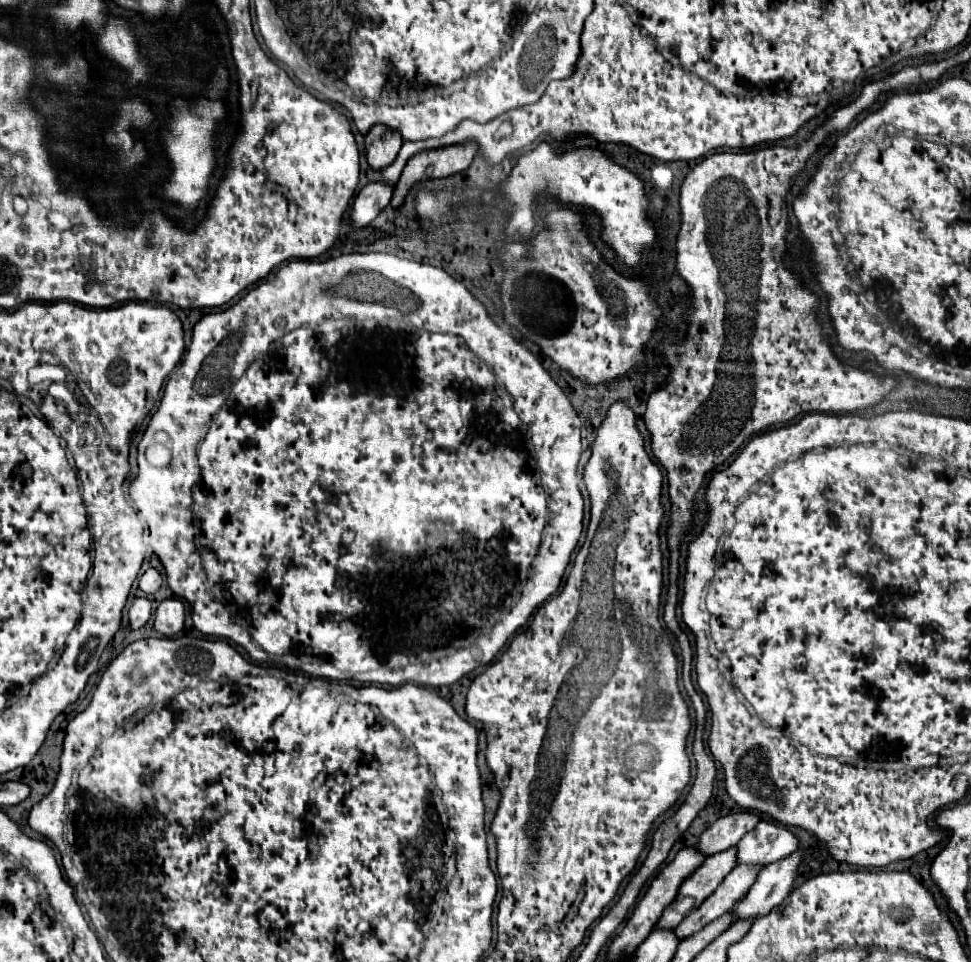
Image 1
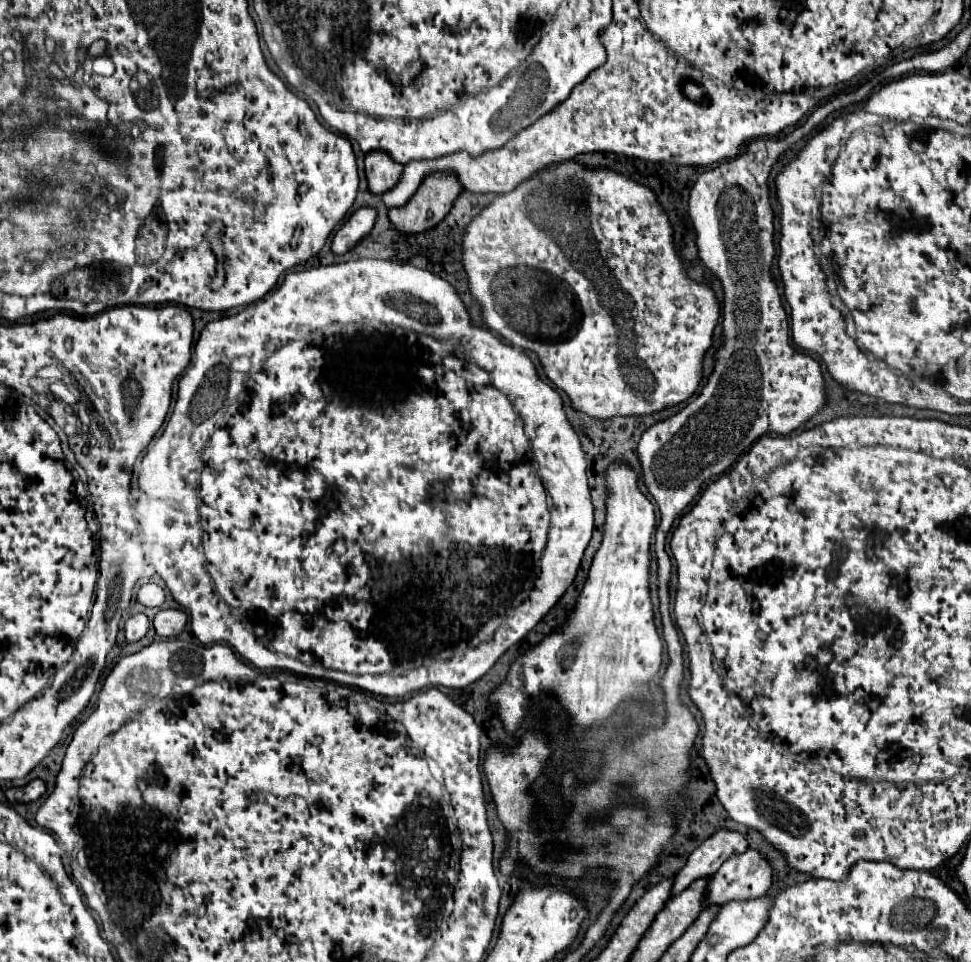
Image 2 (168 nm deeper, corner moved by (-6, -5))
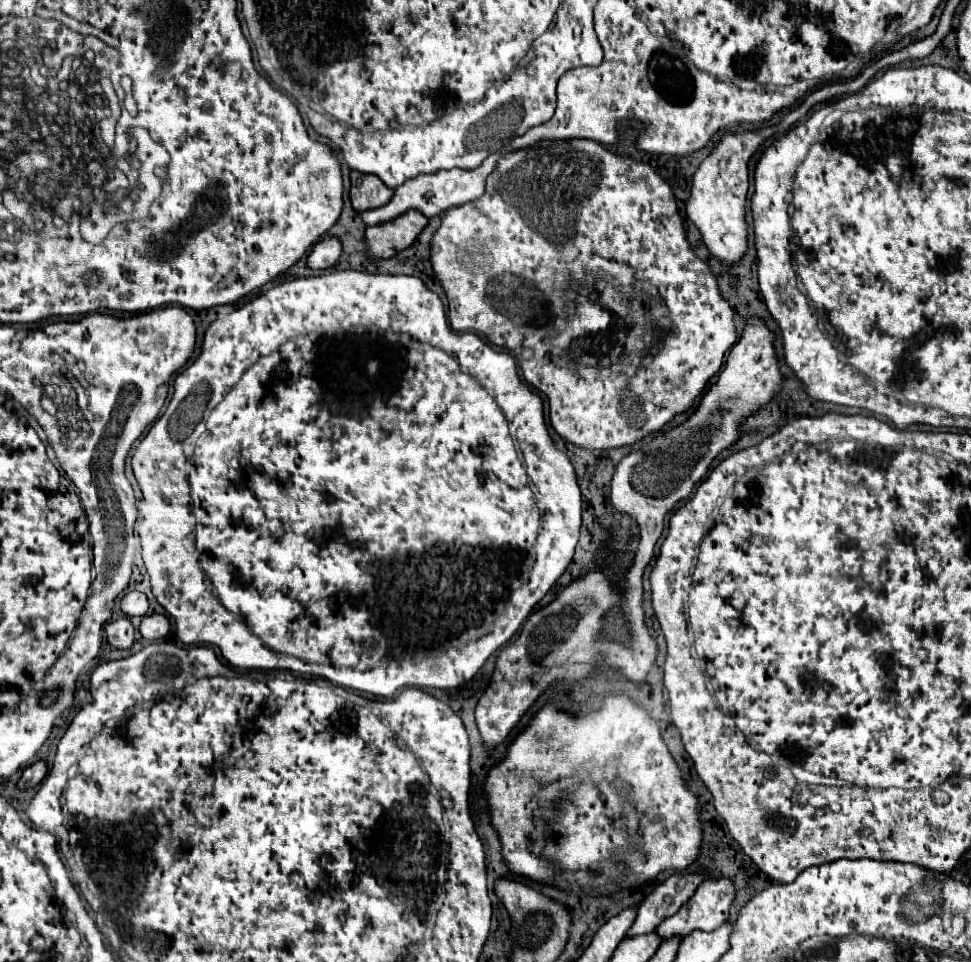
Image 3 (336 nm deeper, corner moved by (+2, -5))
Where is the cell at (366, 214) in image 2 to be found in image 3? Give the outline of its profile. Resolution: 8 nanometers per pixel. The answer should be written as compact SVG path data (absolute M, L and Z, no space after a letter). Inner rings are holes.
M326 236L326 238L322 238L322 240L314 246L314 250L310 252L310 256L308 256L308 266L310 266L310 268L316 268L316 270L318 270L318 268L320 268L320 270L330 268L330 266L334 266L334 264L338 262L340 254L342 254L340 238L330 238L330 236Z

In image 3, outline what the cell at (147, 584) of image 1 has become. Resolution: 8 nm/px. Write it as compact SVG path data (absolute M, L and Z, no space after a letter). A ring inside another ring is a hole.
M132 590L122 598L122 612L128 616L144 616L150 608L150 602L144 592Z

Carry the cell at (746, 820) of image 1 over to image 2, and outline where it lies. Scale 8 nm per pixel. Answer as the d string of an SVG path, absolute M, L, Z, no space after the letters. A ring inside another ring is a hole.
M720 830L714 836L710 836L700 848L696 848L686 866L674 876L674 886L672 886L672 898L686 890L692 882L700 878L710 878L716 874L716 870L736 854L742 854L748 848L746 838L740 832L728 832Z

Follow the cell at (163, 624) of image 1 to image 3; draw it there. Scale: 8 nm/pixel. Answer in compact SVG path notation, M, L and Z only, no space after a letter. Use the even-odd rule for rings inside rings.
M164 614L144 616L140 622L140 634L146 640L162 640L170 632L170 620Z

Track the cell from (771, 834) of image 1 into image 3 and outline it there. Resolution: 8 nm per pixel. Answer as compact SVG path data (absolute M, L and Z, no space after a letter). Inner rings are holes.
M716 878L716 880L706 880L698 886L698 890L694 892L694 896L670 918L666 918L658 928L656 932L662 936L662 938L670 938L670 936L686 936L690 934L692 930L714 930L718 928L720 924L724 924L728 920L728 914L730 914L730 906L736 898L736 888L734 888L734 882L730 878Z

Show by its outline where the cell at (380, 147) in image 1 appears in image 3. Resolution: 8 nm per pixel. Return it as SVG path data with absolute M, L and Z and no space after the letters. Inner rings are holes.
M352 170L350 178L352 178L350 200L358 212L384 206L394 194L394 190L390 186L384 186L380 178L376 178L374 174L360 174L358 170Z

